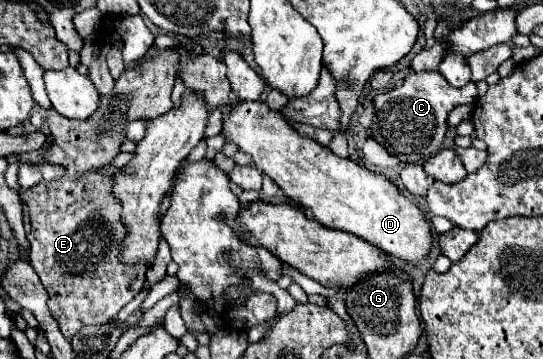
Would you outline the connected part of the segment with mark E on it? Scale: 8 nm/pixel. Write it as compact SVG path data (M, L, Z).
M166 49L156 59L150 59L142 63L136 69L128 69L122 73L114 89L102 97L100 109L82 121L60 117L54 109L48 111L48 147L42 153L42 159L52 165L62 165L66 169L64 177L54 179L50 183L42 181L36 185L36 189L30 189L22 197L22 205L28 207L30 223L24 223L26 227L26 239L30 241L30 263L34 271L38 273L44 289L48 291L48 309L52 317L58 321L62 335L70 341L82 327L86 325L104 325L108 323L130 299L134 299L144 281L146 281L146 263L128 265L120 259L124 249L124 237L128 235L126 225L120 221L120 209L122 205L118 201L112 201L112 183L114 179L108 175L102 175L102 167L110 167L114 157L122 153L124 143L124 127L132 121L150 121L156 119L172 109L170 93L174 87L174 75L176 61L168 61L168 53L172 49Z

